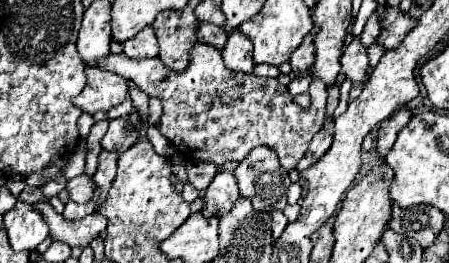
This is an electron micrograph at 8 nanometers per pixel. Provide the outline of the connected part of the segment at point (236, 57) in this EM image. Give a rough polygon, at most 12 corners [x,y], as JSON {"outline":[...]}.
{"outline":[[228,35],[222,59],[230,71],[254,71],[252,43]]}

